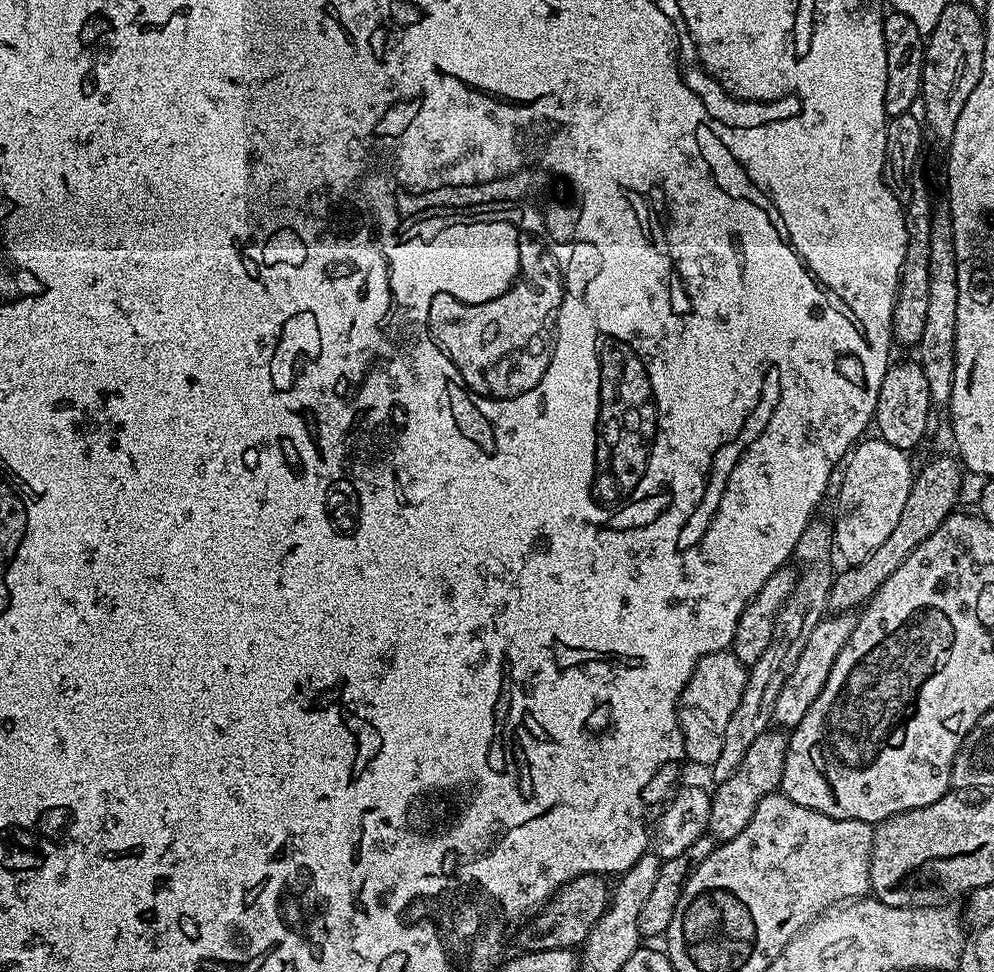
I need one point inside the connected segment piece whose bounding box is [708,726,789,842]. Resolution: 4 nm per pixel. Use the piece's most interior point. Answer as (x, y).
(759, 774)

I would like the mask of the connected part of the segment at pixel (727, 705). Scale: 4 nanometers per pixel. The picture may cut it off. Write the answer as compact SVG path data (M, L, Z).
M730 650L706 654L706 658L696 663L695 670L690 674L690 682L686 682L680 702L676 705L676 717L684 735L684 755L689 761L692 759L694 763L704 766L718 762L718 754L722 754L722 742L726 739L726 726L730 723L734 710L738 710L742 702L747 681L748 668L742 662L738 662L738 658Z

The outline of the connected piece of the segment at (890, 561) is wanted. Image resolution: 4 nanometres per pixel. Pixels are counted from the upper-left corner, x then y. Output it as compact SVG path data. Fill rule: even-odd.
M952 454L936 456L933 460L926 461L921 468L919 465L912 478L910 498L906 498L906 506L902 509L898 526L894 526L890 538L886 538L886 542L882 542L882 546L878 546L878 550L874 550L870 558L855 566L845 567L845 572L837 571L833 575L828 595L828 606L833 613L863 609L882 586L882 582L886 582L886 578L890 578L890 574L894 574L894 570L898 570L898 566L902 566L902 562L910 558L913 550L926 542L926 538L930 538L930 534L934 534L934 530L938 530L938 526L942 526L942 522L946 522L946 518L957 511L964 473L965 469L959 459Z

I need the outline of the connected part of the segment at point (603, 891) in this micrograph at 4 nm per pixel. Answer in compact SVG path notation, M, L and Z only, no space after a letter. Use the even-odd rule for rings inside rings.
M586 874L564 884L535 913L532 928L520 936L520 948L525 952L538 950L558 950L559 948L579 949L584 939L594 930L598 918L607 910L610 903L610 884L603 876Z

